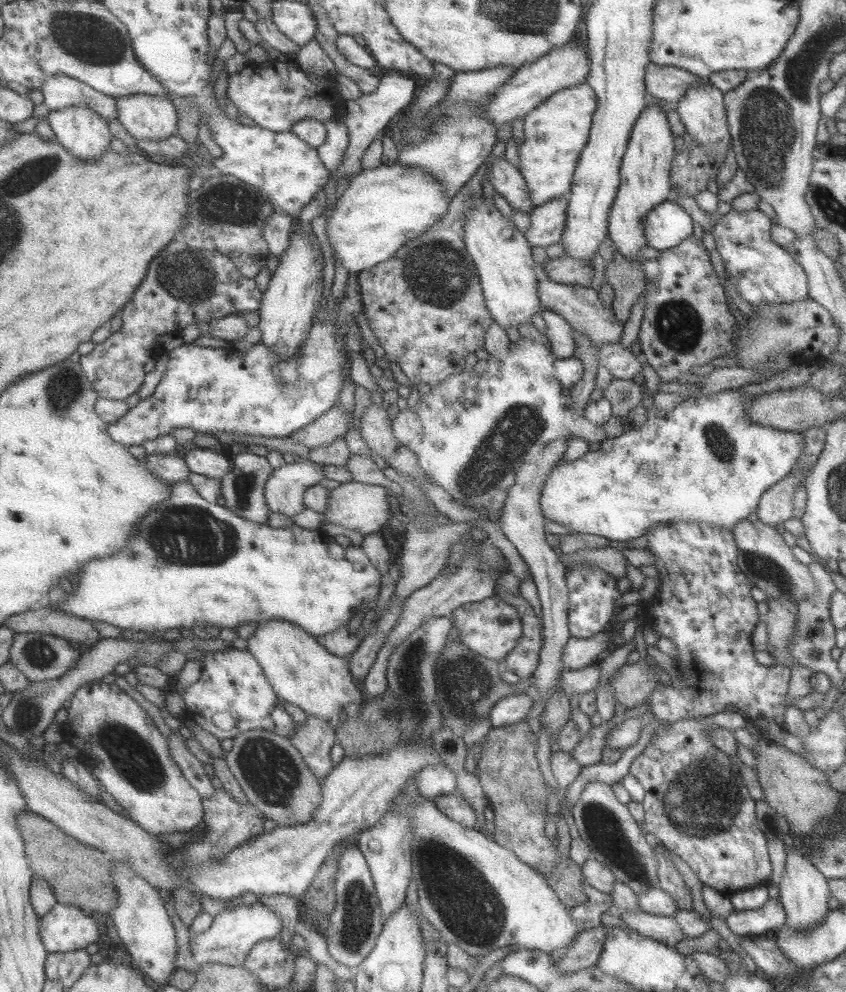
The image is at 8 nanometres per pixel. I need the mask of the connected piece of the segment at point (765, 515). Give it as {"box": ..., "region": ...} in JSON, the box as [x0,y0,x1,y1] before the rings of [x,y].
{"box":[755,468,811,527],"region":[[[809,468],[803,470],[801,477],[788,473],[775,484],[767,487],[756,506],[755,513],[758,520],[775,527],[776,524],[792,518],[795,487],[803,485],[809,471],[811,471]]]}

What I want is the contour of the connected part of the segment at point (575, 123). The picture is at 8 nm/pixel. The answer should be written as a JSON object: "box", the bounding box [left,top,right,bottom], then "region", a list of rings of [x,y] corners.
{"box":[520,83,598,207],"region":[[[587,83],[557,92],[524,118],[525,140],[520,144],[520,169],[531,188],[535,207],[567,196],[574,186],[575,167],[590,136],[598,100]]]}

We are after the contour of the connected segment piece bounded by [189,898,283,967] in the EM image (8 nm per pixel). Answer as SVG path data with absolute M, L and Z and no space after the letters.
M257 898L256 901L249 906L241 902L230 905L230 909L217 914L209 930L192 935L190 952L199 967L215 963L241 966L247 962L247 956L256 944L265 939L279 938L283 929L282 917L264 904L264 898Z

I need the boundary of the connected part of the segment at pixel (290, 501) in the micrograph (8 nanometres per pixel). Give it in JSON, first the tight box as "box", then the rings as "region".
{"box":[265,458,326,517],"region":[[[307,458],[274,469],[265,487],[269,510],[289,517],[303,512],[306,489],[326,478],[322,465]]]}

